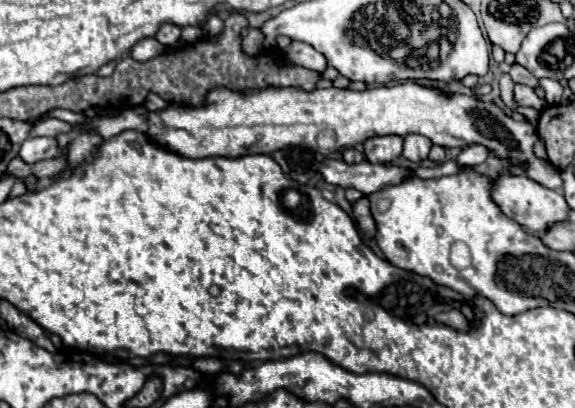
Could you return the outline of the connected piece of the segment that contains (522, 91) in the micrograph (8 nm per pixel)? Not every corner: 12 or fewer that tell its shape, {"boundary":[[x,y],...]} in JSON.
{"boundary":[[514,85],[514,101],[520,107],[542,111],[546,101],[538,99],[534,89]]}

